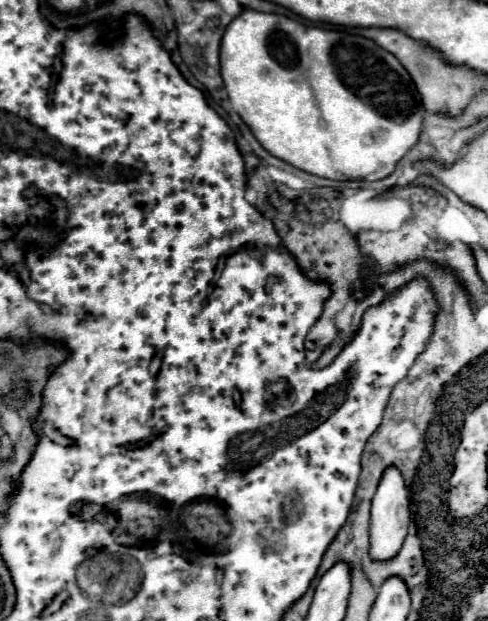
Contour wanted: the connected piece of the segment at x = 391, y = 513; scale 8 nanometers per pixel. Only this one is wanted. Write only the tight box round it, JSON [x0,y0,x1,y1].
[370,467,410,561]

